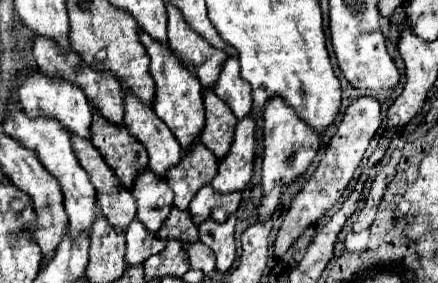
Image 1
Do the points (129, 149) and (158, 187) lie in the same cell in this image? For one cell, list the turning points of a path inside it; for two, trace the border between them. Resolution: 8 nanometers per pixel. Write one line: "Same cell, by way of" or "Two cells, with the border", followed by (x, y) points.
Two cells, with the border (131, 189), (133, 187), (134, 179), (137, 177), (137, 174), (140, 173), (140, 171), (143, 171), (144, 169), (148, 168)

